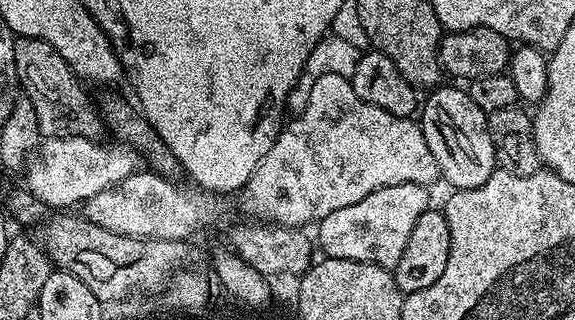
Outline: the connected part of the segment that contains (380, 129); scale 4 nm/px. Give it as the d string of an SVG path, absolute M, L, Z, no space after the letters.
M330 74L321 76L313 84L304 110L283 125L272 148L268 148L264 160L256 164L252 176L242 187L240 197L242 210L250 217L247 219L255 223L306 228L309 222L317 224L328 212L348 208L348 204L356 204L356 200L364 200L364 196L385 186L420 184L429 187L430 182L439 178L436 156L432 156L422 127L413 117L392 116L392 112L384 112L384 108L360 100L349 78Z

